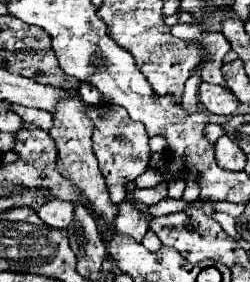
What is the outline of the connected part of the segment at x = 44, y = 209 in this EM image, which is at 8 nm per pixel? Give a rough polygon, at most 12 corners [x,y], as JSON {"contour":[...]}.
{"contour":[[50,200],[38,208],[38,218],[52,228],[66,228],[74,204]]}

